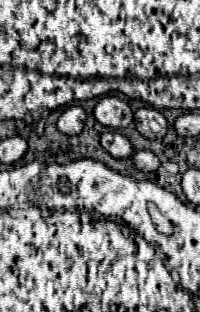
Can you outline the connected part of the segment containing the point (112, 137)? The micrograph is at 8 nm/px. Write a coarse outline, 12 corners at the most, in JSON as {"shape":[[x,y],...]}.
{"shape":[[118,131],[100,139],[102,147],[118,159],[132,155],[130,139]]}

